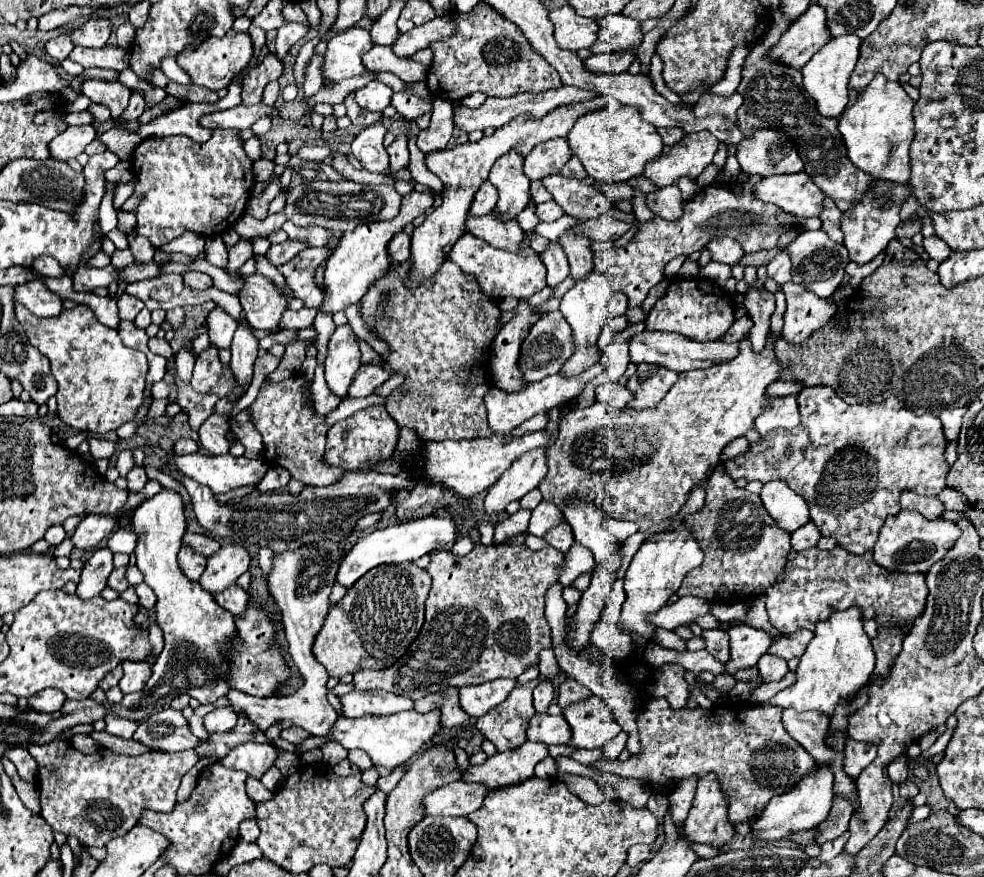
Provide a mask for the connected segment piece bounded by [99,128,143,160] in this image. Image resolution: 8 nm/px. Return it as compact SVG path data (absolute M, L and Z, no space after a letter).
M111 128L99 140L107 146L107 150L117 154L119 160L131 160L131 154L133 154L135 146L139 146L139 142L143 138L139 134L135 134L135 132L125 132L125 130Z

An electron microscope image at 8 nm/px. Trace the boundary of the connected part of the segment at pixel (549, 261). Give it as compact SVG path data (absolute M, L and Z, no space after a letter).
M559 240L549 242L545 252L541 252L541 258L547 268L547 284L549 286L557 286L559 282L563 282L567 278L569 264L567 264L567 256L565 256L563 248L559 246Z

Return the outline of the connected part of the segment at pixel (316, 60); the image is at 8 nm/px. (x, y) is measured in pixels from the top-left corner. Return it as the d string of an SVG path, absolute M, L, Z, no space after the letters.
M314 55L310 61L310 64L306 68L303 86L306 98L310 98L315 95L324 85L321 72L322 64L323 55Z

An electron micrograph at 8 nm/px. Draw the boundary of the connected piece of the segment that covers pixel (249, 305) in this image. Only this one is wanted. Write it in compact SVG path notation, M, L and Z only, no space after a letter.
M251 274L245 278L245 286L239 292L243 314L253 328L263 328L277 332L281 312L287 300L277 292L275 284L261 274Z

